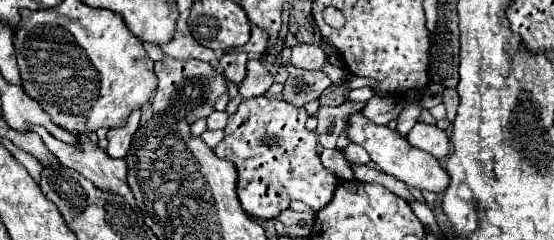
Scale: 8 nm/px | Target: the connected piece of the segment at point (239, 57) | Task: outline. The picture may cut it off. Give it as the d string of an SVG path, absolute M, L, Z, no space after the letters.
M234 51L234 53L224 53L220 57L220 67L226 75L226 79L240 83L246 77L246 63L248 63L248 55Z

